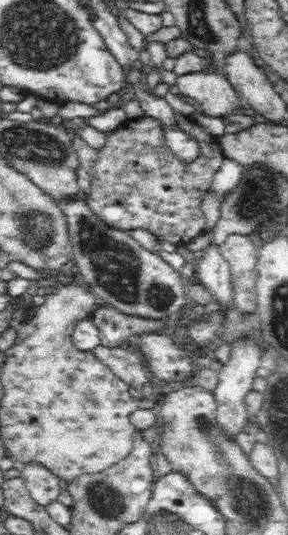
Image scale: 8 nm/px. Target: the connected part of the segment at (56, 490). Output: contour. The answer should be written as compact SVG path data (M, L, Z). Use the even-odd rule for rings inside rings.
M37 463L22 466L20 475L37 505L49 509L54 505L53 502L57 502L60 497L60 483L56 475Z

